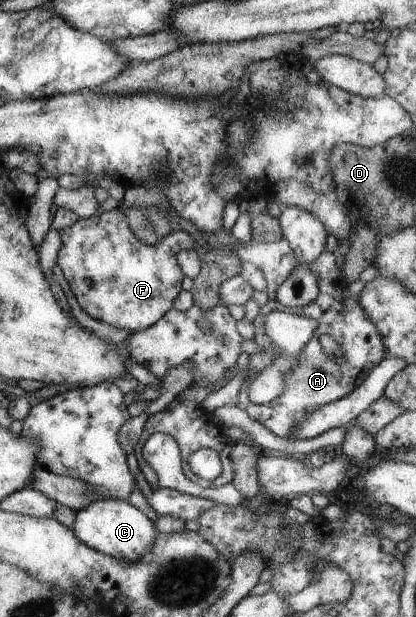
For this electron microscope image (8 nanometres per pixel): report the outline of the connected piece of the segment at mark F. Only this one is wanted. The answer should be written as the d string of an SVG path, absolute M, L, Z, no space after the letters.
M117 207L87 219L79 218L71 228L62 229L59 233L61 247L57 255L57 264L80 308L90 318L133 333L152 326L173 307L174 299L182 290L181 282L186 277L178 266L177 254L192 248L193 239L186 231L174 231L154 244L146 244L133 233L126 215Z

